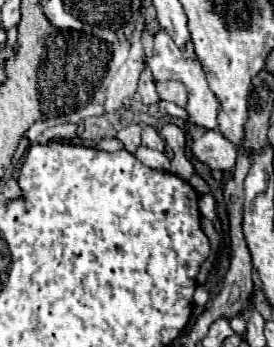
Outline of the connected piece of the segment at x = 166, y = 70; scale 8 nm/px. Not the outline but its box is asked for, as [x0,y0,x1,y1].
[143,29,219,129]

